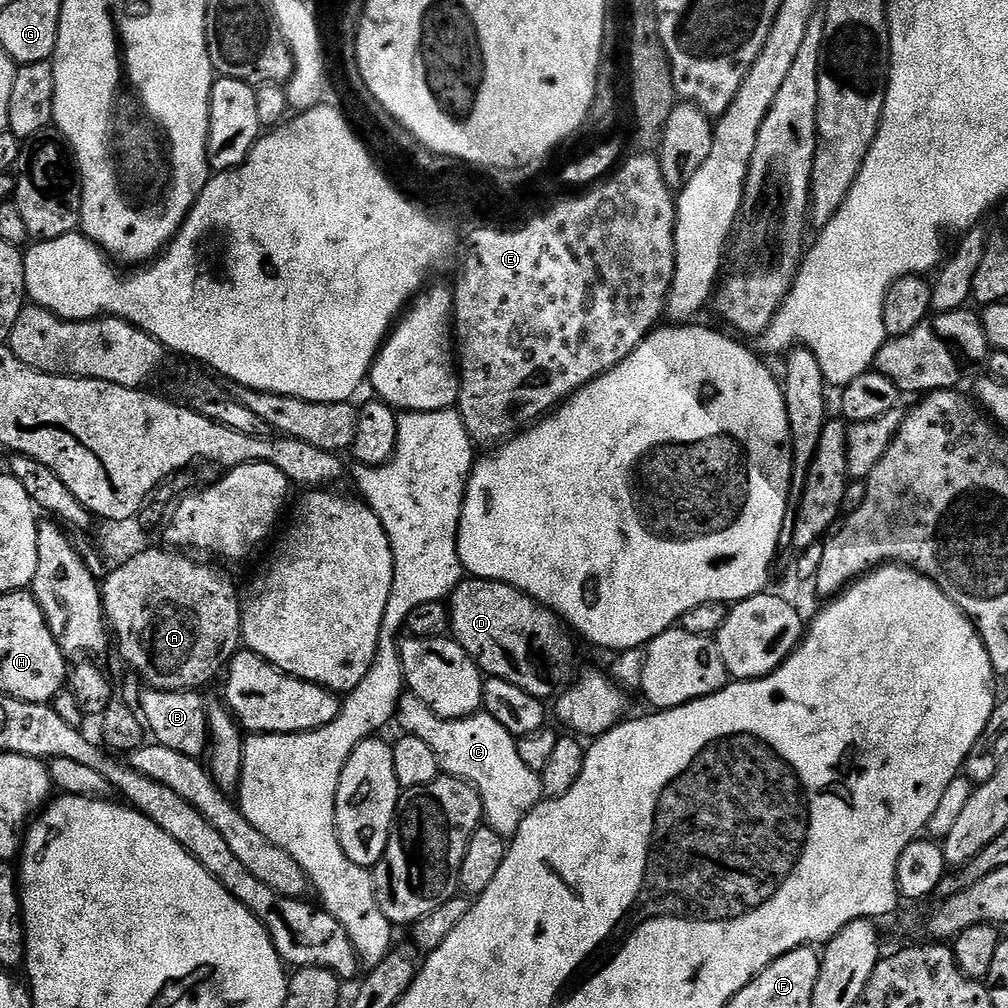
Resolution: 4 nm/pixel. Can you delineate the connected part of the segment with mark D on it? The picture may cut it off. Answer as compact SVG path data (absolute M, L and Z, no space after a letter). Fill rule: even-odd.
M464 578L446 603L451 639L457 640L462 650L470 654L470 658L479 666L485 677L493 676L505 680L526 690L526 694L541 698L555 697L573 679L577 671L576 648L572 645L573 633L561 623L556 613L549 612L531 596L525 596L514 586L497 580Z

